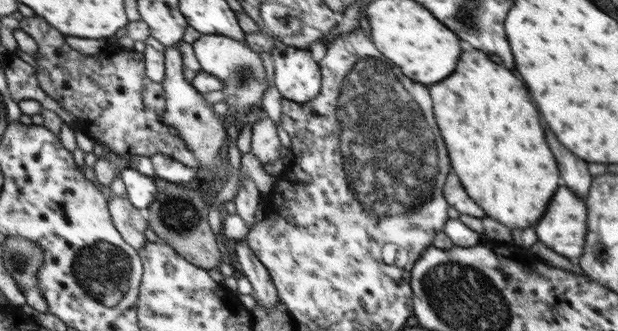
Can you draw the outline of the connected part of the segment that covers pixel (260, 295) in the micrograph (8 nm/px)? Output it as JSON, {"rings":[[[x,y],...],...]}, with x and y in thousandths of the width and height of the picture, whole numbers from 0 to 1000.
{"rings":[[[398,719],[382,728],[375,773],[380,779],[382,804],[408,858],[408,894],[426,931],[443,931],[450,915],[450,876],[430,813],[430,804],[417,782]]]}

